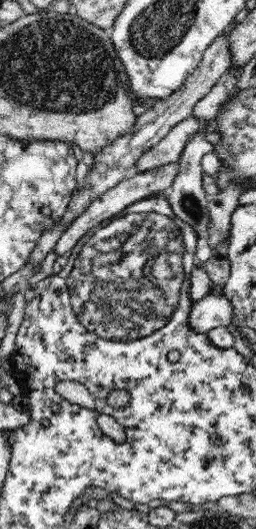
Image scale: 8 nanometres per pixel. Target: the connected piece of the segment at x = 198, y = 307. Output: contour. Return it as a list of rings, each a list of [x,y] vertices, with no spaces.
[[[215,287],[208,296],[194,302],[189,312],[191,329],[203,334],[218,326],[235,326],[233,324],[235,313],[231,301],[222,294],[215,294],[214,290]]]

